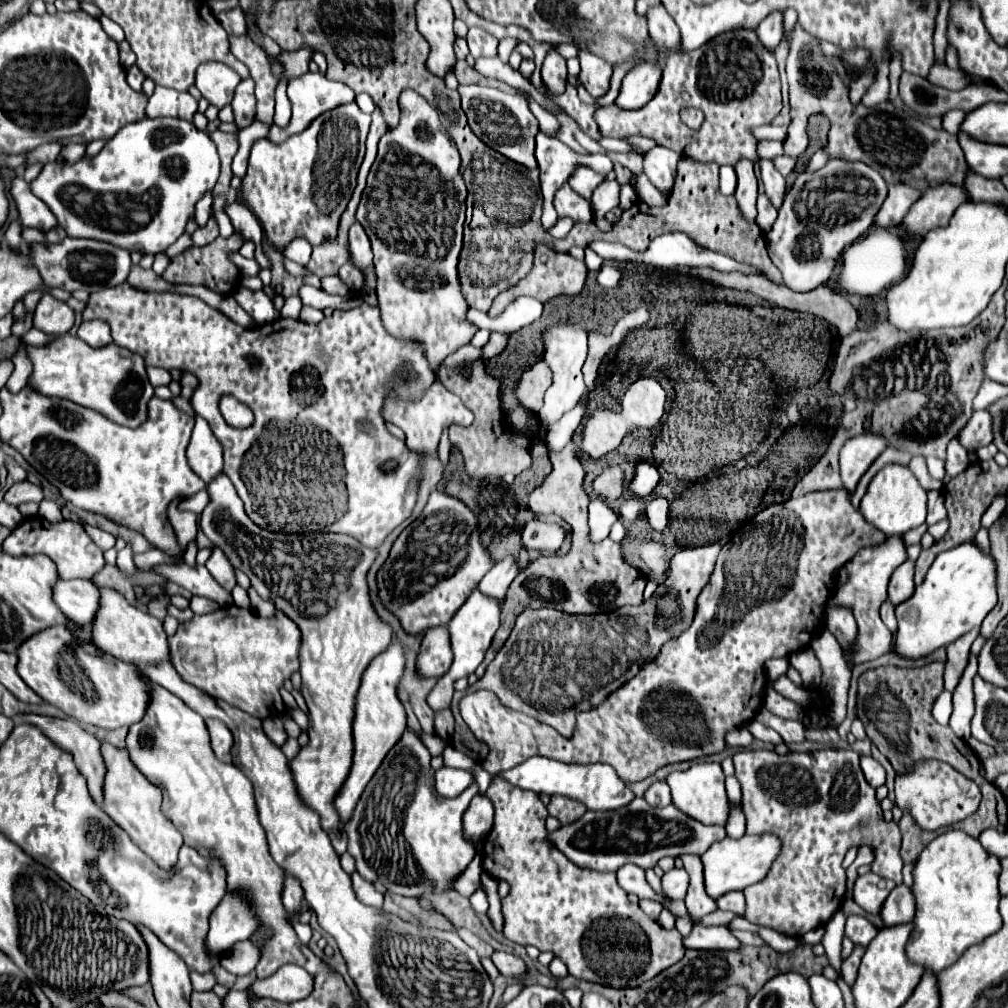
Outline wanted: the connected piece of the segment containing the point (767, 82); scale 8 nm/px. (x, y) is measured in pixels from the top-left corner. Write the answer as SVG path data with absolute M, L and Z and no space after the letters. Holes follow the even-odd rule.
M733 29L713 37L695 51L673 51L663 61L663 79L659 91L645 107L635 111L621 109L615 103L609 107L599 107L595 111L595 123L603 137L615 139L625 139L629 135L651 137L657 141L657 145L673 149L685 157L693 157L701 163L717 161L719 165L735 165L741 157L747 157L751 161L759 159L755 153L757 139L749 133L749 129L755 125L769 125L773 117L779 115L779 111L781 111L781 79L775 55L767 51L763 43L759 43L755 29ZM683 107L697 107L705 113L705 121L699 131L693 131L681 123L679 111Z

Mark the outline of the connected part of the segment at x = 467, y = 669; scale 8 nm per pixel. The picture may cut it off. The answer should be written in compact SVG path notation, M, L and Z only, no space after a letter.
M475 589L467 601L463 603L463 607L455 613L455 617L449 623L449 633L451 633L451 645L453 645L453 655L455 661L451 665L451 669L437 681L435 689L429 693L427 703L431 705L433 711L439 709L447 709L451 705L451 695L453 695L453 683L461 677L469 677L485 659L485 653L491 645L491 639L495 635L495 631L499 629L499 613L501 613L501 601L499 599L491 599L489 595L483 595L479 589Z

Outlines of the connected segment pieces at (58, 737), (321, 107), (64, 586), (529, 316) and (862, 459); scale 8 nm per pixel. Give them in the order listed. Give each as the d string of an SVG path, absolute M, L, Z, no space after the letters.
M21 715L21 719L25 723L39 727L51 741L55 741L59 747L73 753L77 769L87 779L91 797L101 807L103 773L107 771L101 755L101 743L93 735L89 735L85 729L81 729L81 725L75 719L53 719L53 717L41 717L41 715Z
M307 73L301 77L295 77L289 81L289 89L287 89L289 101L291 101L291 123L285 129L279 127L271 127L267 133L267 139L271 139L271 143L283 143L285 139L289 139L295 133L301 133L303 129L307 129L307 125L321 113L331 111L333 107L339 107L343 103L351 103L355 99L355 93L351 91L351 87L347 87L345 83L339 81L329 81L325 79L325 75L321 73Z
M59 579L53 599L65 617L77 625L89 625L91 619L95 619L95 611L99 607L99 589L85 579Z
M521 295L519 299L513 299L513 303L509 303L505 307L505 311L499 313L497 317L489 317L487 313L475 311L475 309L469 309L467 317L479 329L489 329L489 331L499 331L499 333L515 333L521 327L537 321L541 317L541 313L543 313L543 303L539 303L533 297Z
M861 433L857 437L851 437L843 445L839 455L839 465L841 465L843 485L849 493L853 493L863 473L887 447L889 447L887 439L879 433Z

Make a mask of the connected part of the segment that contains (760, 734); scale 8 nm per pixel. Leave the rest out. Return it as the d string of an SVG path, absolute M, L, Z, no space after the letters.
M751 721L751 723L747 723L747 729L749 729L749 731L755 735L755 739L759 739L759 741L783 743L783 739L781 739L781 735L777 735L777 731L765 727L765 725L759 723L759 721Z

